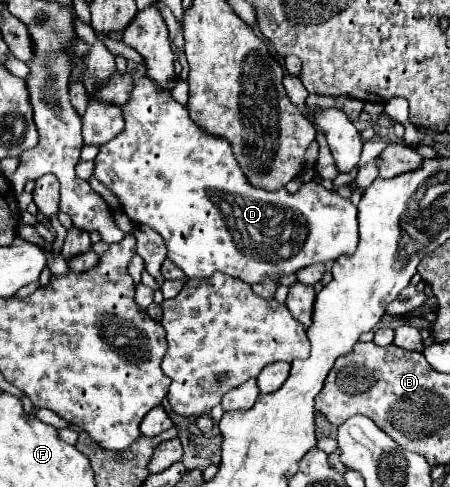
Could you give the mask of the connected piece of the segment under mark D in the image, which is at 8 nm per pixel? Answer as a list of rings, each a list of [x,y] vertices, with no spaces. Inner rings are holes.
[[[144,76],[136,82],[134,90],[132,90],[132,98],[128,102],[128,106],[124,106],[124,120],[126,120],[126,126],[124,130],[112,138],[110,142],[106,142],[104,146],[100,146],[100,152],[94,160],[94,178],[100,180],[108,190],[112,190],[120,204],[122,204],[122,210],[128,214],[128,218],[136,224],[146,224],[150,228],[154,228],[166,242],[166,248],[168,248],[168,260],[172,260],[180,270],[184,270],[184,274],[188,278],[210,278],[216,270],[224,272],[224,274],[230,274],[234,278],[240,278],[248,284],[262,284],[264,280],[274,280],[278,282],[280,278],[288,276],[288,274],[296,274],[298,270],[310,266],[310,264],[326,264],[326,262],[334,262],[338,260],[340,256],[346,256],[346,254],[354,254],[356,248],[358,248],[358,210],[356,206],[342,198],[338,192],[334,190],[328,190],[324,188],[320,182],[312,180],[308,184],[302,184],[300,190],[296,194],[290,194],[286,188],[280,188],[280,190],[262,190],[258,186],[252,186],[250,180],[244,176],[240,164],[236,162],[236,156],[232,152],[232,144],[226,140],[226,138],[218,138],[214,134],[206,134],[192,118],[190,118],[190,112],[186,106],[182,106],[180,102],[176,102],[172,98],[172,94],[168,90],[162,90],[156,82],[152,82],[152,78]]]

